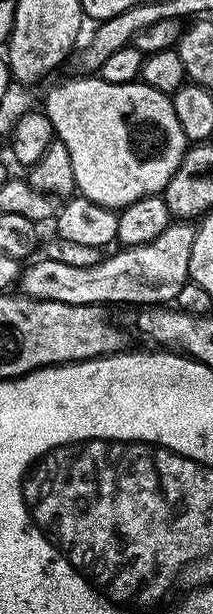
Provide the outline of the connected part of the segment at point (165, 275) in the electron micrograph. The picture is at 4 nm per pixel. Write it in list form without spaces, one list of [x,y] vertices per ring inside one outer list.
[[[173,221],[158,237],[133,247],[121,246],[113,255],[105,254],[94,265],[65,265],[63,261],[50,261],[37,258],[37,263],[29,262],[21,270],[18,287],[32,299],[49,299],[62,301],[66,305],[109,305],[108,303],[134,303],[135,308],[168,305],[179,300],[182,289],[190,282],[190,249],[194,249],[196,227],[188,221]]]

